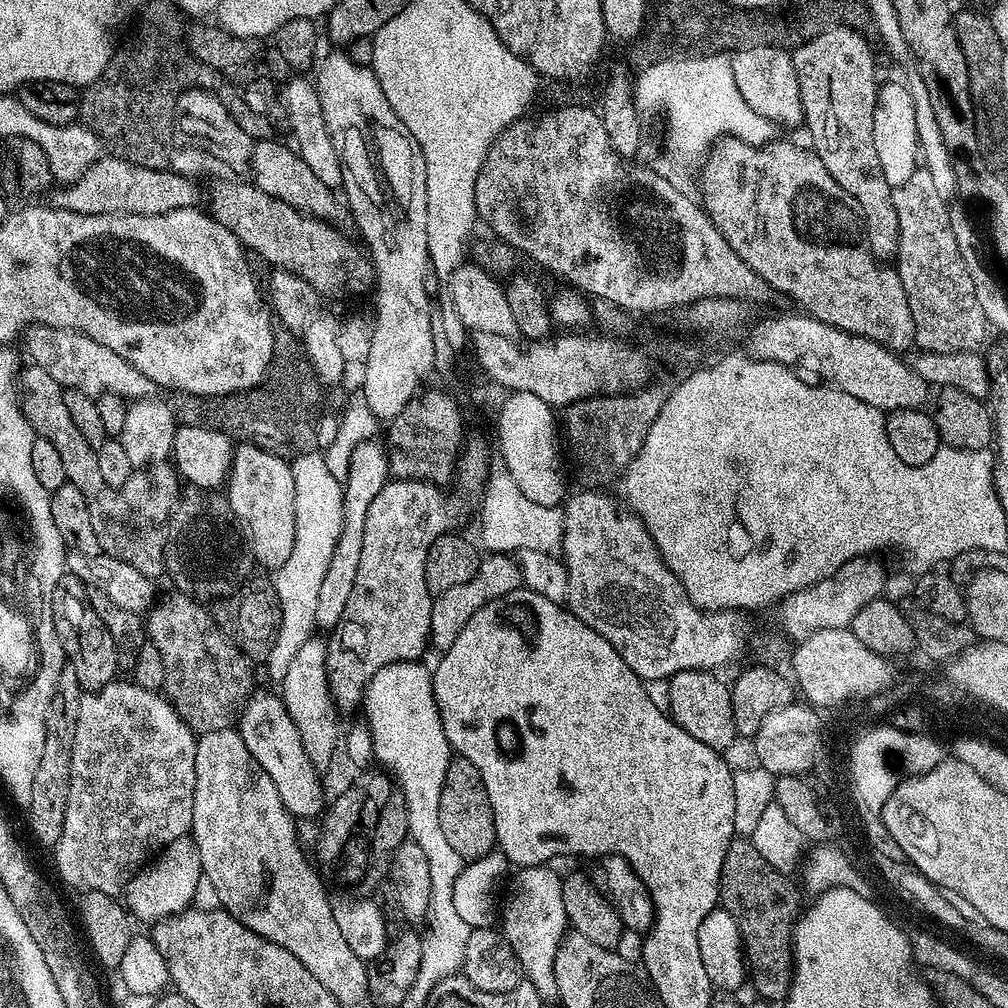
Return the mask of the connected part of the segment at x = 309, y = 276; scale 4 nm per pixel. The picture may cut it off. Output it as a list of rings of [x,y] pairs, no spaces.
[[[220,180],[213,186],[209,196],[207,193],[206,204],[207,200],[211,216],[222,222],[226,230],[234,233],[249,253],[257,252],[266,263],[273,264],[271,266],[273,269],[301,276],[321,297],[348,300],[351,296],[360,296],[363,292],[373,291],[374,269],[367,251],[355,239],[352,241],[346,233],[339,232],[341,229],[335,223],[328,223],[326,220],[319,220],[318,217],[294,210],[294,206],[266,194],[251,182],[239,184],[236,180]]]

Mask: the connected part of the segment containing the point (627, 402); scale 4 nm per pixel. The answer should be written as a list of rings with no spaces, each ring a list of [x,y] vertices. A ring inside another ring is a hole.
[[[652,387],[612,396],[595,395],[590,399],[576,400],[563,409],[562,430],[570,440],[568,450],[579,487],[588,490],[606,487],[604,485],[615,477],[617,479],[637,456],[650,426],[666,402],[663,391]]]

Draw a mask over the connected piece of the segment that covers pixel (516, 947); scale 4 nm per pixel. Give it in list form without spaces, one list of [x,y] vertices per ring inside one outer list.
[[[551,867],[521,868],[515,874],[508,888],[508,897],[502,900],[502,935],[508,945],[518,954],[527,983],[538,990],[541,1001],[557,999],[556,979],[554,978],[554,958],[560,943],[569,931],[566,902],[562,902],[561,873],[551,872]]]

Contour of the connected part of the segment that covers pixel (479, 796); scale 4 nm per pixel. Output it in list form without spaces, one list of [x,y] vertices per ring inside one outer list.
[[[453,758],[448,763],[438,798],[438,822],[442,822],[442,834],[446,834],[446,842],[450,842],[450,846],[454,846],[454,850],[458,850],[466,862],[482,858],[496,848],[492,798],[486,794],[486,786],[478,770],[474,770],[468,760]]]

